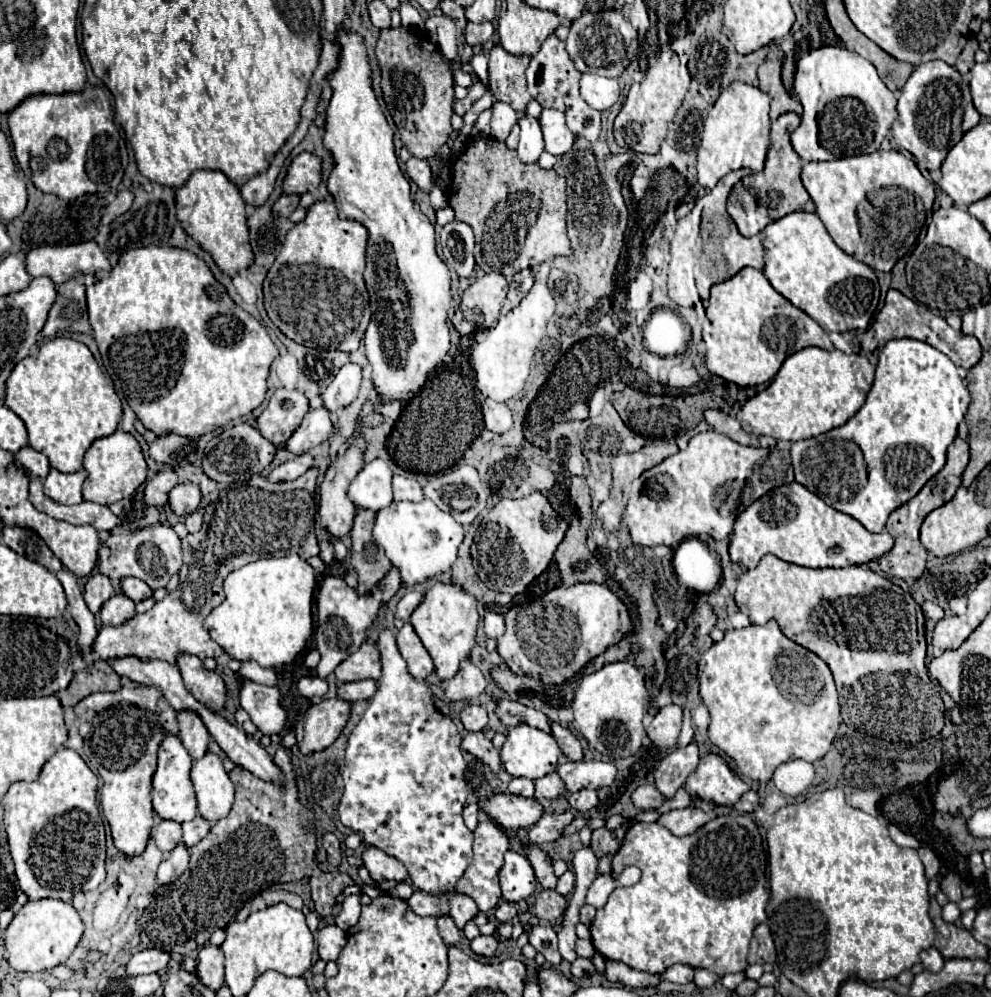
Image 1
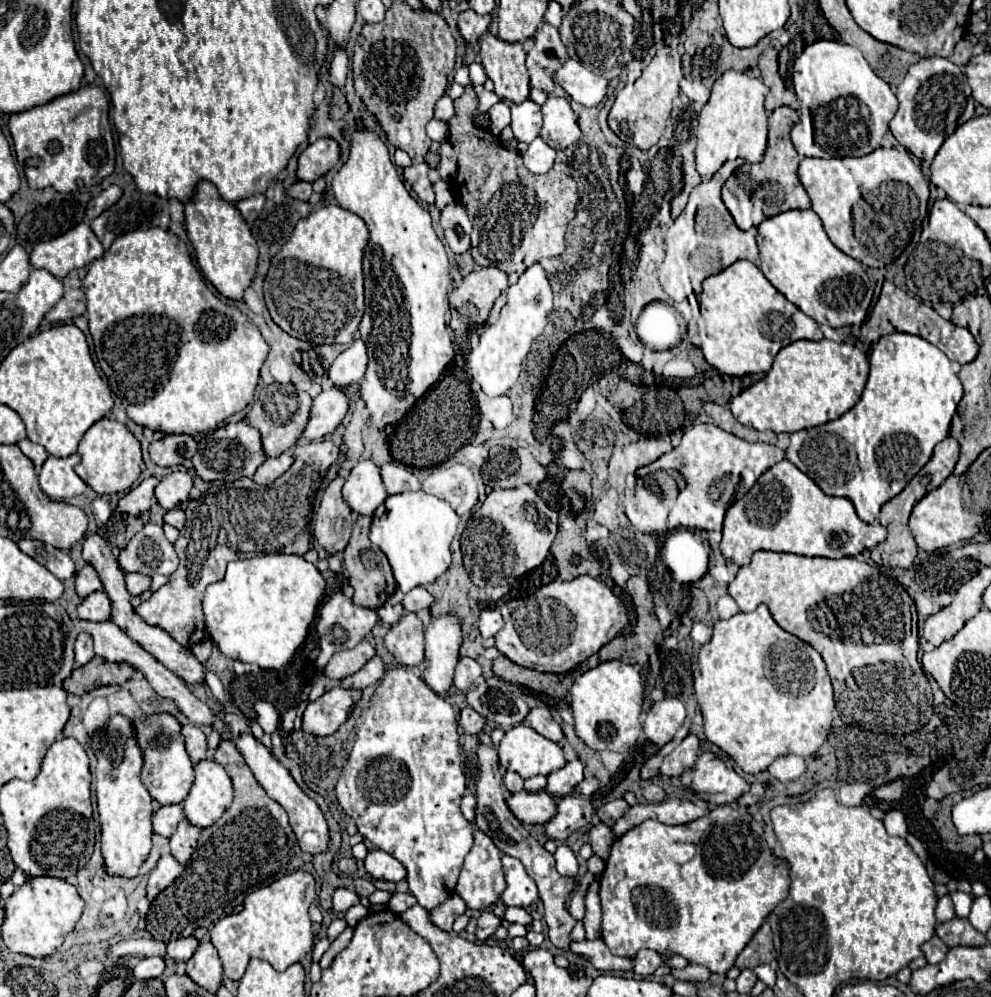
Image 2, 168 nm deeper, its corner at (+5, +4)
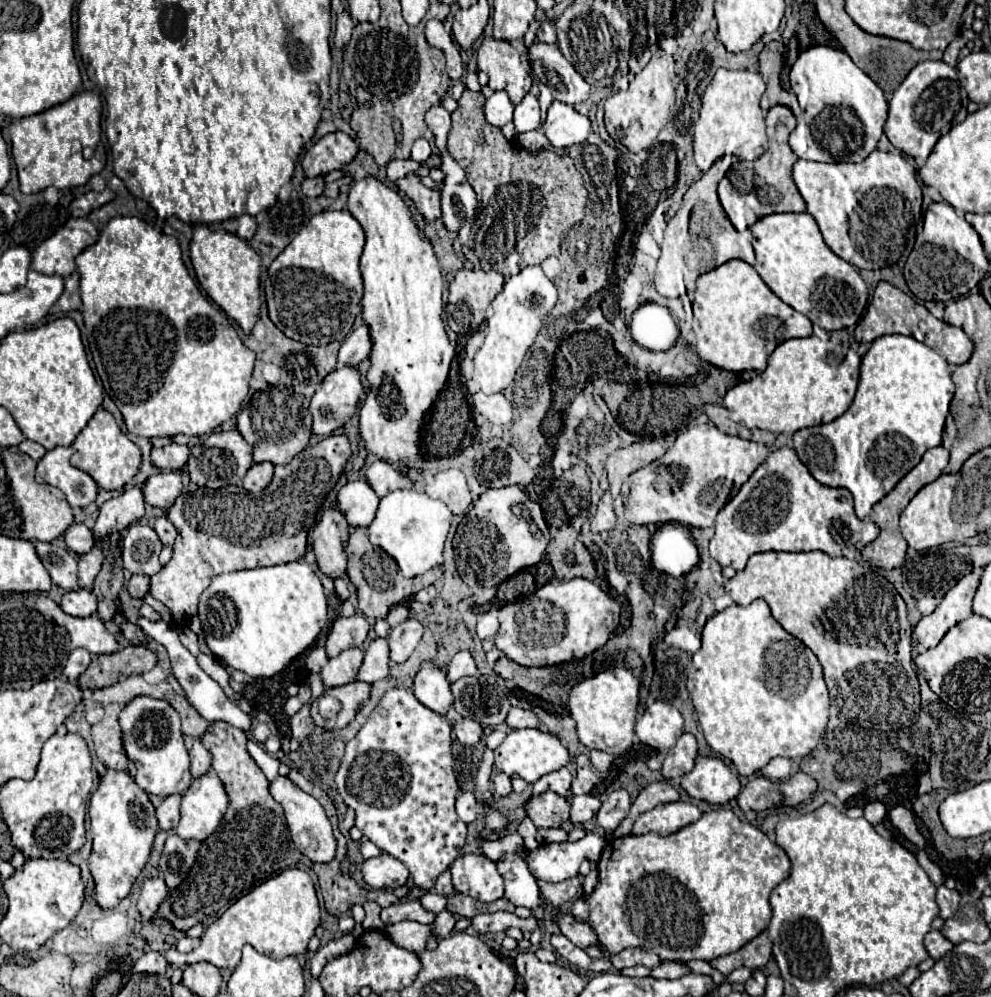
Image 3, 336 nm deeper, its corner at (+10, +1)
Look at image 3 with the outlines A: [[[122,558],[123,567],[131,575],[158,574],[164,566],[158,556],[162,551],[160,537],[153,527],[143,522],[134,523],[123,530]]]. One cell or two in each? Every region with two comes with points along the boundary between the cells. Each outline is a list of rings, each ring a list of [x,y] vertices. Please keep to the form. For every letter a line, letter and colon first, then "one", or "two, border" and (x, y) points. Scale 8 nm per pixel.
A: one

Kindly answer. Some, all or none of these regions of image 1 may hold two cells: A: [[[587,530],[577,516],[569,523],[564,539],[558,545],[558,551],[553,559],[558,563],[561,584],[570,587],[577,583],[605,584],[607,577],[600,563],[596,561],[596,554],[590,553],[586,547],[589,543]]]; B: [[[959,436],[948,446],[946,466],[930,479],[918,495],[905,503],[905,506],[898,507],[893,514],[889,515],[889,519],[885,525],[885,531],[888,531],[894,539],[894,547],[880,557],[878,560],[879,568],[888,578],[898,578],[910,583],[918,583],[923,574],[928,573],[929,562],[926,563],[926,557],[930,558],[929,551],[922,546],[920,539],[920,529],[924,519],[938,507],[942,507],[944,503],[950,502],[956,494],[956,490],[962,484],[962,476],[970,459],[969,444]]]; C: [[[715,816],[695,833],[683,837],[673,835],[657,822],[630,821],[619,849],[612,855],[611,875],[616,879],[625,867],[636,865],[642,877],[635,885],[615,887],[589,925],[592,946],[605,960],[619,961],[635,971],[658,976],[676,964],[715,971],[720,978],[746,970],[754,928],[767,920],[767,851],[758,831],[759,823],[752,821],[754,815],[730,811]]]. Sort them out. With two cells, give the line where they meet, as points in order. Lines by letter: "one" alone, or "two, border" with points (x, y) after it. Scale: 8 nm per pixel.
A: one
B: one
C: one

